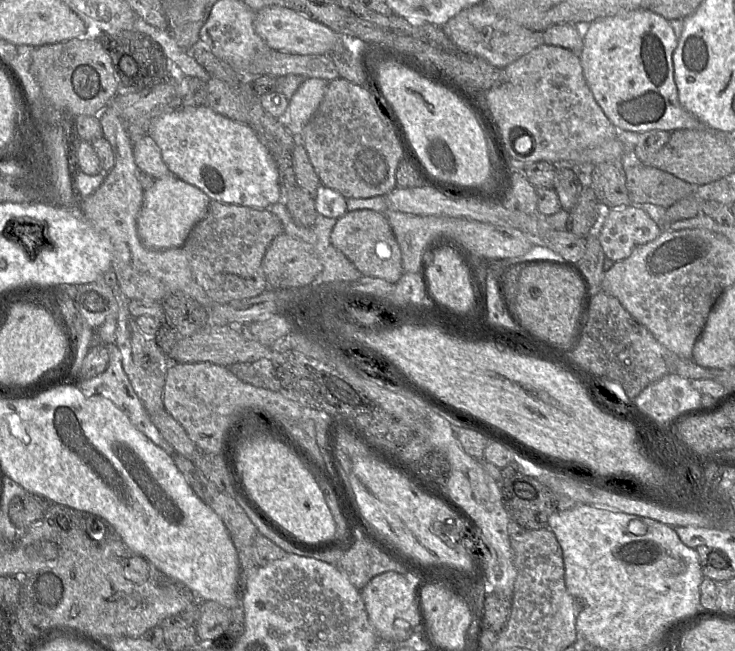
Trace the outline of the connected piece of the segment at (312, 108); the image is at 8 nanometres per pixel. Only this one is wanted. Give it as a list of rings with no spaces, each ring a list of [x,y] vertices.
[[[307,78],[289,100],[288,108],[278,119],[294,137],[300,137],[304,127],[320,106],[329,81]]]

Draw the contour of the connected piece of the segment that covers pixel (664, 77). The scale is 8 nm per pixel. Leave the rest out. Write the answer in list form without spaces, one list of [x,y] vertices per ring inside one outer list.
[[[645,9],[597,19],[583,27],[583,47],[578,54],[584,78],[596,102],[618,130],[711,130],[680,104],[672,61],[677,45],[671,22]]]

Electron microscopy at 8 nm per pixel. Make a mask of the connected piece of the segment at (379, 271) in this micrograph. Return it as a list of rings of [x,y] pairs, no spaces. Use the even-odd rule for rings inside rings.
[[[369,209],[347,211],[337,219],[331,232],[332,245],[342,252],[362,275],[396,283],[403,275],[400,246],[383,213]]]

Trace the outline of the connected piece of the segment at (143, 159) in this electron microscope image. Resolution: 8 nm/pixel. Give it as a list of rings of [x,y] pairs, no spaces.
[[[145,135],[133,143],[133,154],[138,169],[153,178],[172,174],[162,159],[159,146],[150,135]]]

